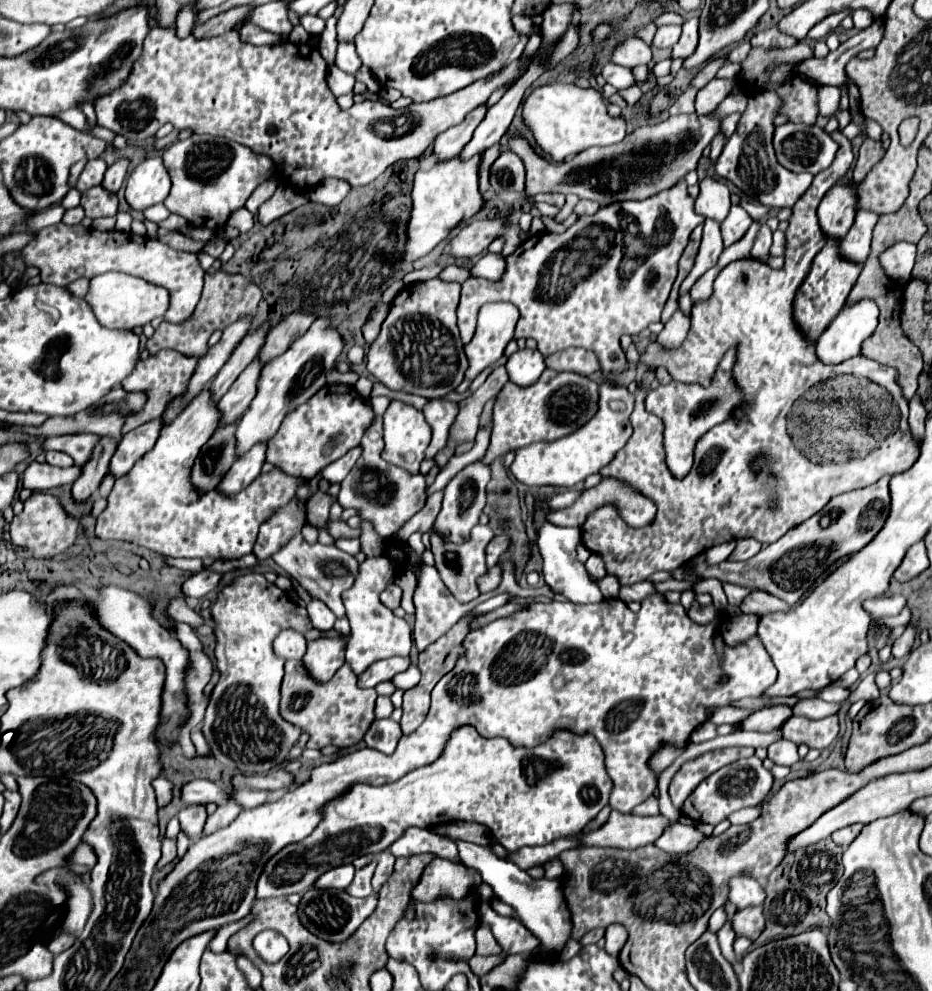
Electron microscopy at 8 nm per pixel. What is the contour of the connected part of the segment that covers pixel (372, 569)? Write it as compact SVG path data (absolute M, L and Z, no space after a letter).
M372 557L358 565L358 577L352 589L348 589L342 599L346 607L346 617L350 621L352 633L346 643L346 663L350 669L360 675L364 669L368 669L374 661L402 655L408 657L412 649L412 629L404 619L398 619L388 607L380 603L380 593L386 589L388 583L394 581L394 569L390 567L386 557Z

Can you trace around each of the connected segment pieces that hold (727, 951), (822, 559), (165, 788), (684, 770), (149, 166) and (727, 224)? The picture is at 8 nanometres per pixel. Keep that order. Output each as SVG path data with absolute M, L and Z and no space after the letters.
M726 921L722 927L720 927L720 931L716 933L718 935L718 941L720 941L720 949L722 949L722 953L724 953L724 957L736 967L736 969L740 969L740 961L736 959L736 955L734 955L734 949L732 949L732 943L734 943L734 931L732 931L732 925L730 925L730 921Z
M882 477L874 485L834 497L820 513L816 513L802 525L790 529L776 543L764 547L758 555L754 555L752 559L748 559L744 563L708 565L706 557L702 553L698 557L690 559L686 565L674 569L670 575L672 575L672 579L682 581L686 577L686 571L690 569L694 575L698 575L702 579L716 577L726 583L760 587L760 589L766 589L770 595L786 601L788 605L796 605L802 599L802 595L806 595L810 589L816 587L818 579L828 571L826 569L828 565L834 565L838 559L858 553L882 529L882 525L886 523L886 515L890 513L888 481L890 481L890 477Z
M160 775L154 783L154 791L156 791L156 801L158 801L158 807L166 807L170 801L172 801L172 781L168 781L164 775Z
M750 747L716 749L716 751L708 751L688 763L684 763L680 767L680 771L672 777L670 787L668 787L668 795L670 795L672 805L676 809L680 809L682 803L686 801L686 797L694 791L694 787L698 783L702 783L708 775L712 775L720 767L726 767L728 763L750 757L754 752L755 750Z
M162 157L144 159L126 181L126 201L132 209L144 211L150 205L162 203L170 193L170 175L162 163Z
M732 205L728 217L720 223L720 229L722 229L722 241L724 241L724 249L730 247L734 241L740 241L744 237L744 233L748 231L752 219L750 215L738 207L738 205Z

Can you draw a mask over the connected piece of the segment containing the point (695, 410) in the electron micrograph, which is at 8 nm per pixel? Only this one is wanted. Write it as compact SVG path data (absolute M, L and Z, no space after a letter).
M728 349L724 353L710 387L702 387L698 383L686 385L678 381L670 381L668 385L660 385L658 389L652 389L646 397L646 411L658 415L666 429L664 429L664 449L668 457L668 469L676 477L684 477L694 461L694 445L702 439L704 433L712 429L712 425L720 425L720 421L730 419L730 415L744 403L744 393L734 385L732 367L736 361L736 349Z

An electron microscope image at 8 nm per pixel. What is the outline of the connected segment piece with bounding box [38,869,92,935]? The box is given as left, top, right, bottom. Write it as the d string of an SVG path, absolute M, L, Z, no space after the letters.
M50 869L46 873L42 873L38 877L40 883L60 883L62 887L66 887L68 891L68 915L64 921L64 927L72 933L82 933L86 919L90 917L92 911L92 899L90 899L90 891L88 891L88 883L78 877L68 873L66 869Z

